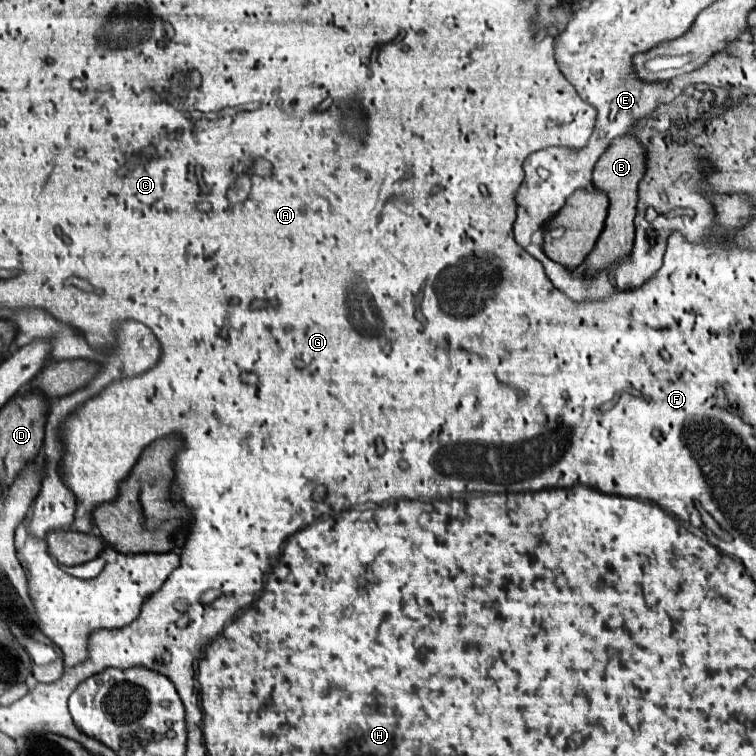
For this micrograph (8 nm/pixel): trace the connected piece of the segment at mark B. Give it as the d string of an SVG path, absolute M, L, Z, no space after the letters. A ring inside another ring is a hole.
M633 136L617 138L609 150L599 158L593 170L593 186L609 198L609 212L605 220L605 228L585 260L585 274L595 276L597 272L609 268L615 262L623 262L631 256L631 248L635 242L635 204L637 204L637 182L645 174L645 154L639 142Z

